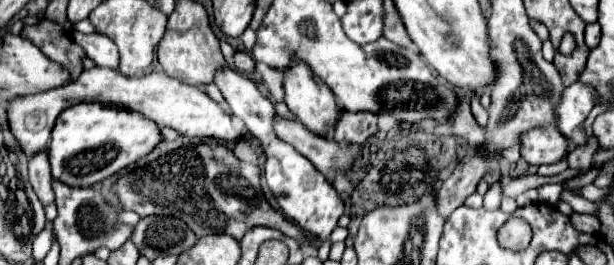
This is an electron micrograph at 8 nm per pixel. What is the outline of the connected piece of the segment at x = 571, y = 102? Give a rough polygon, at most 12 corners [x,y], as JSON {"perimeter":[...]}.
{"perimeter":[[575,82],[555,104],[557,128],[575,146],[593,110],[593,90]]}

